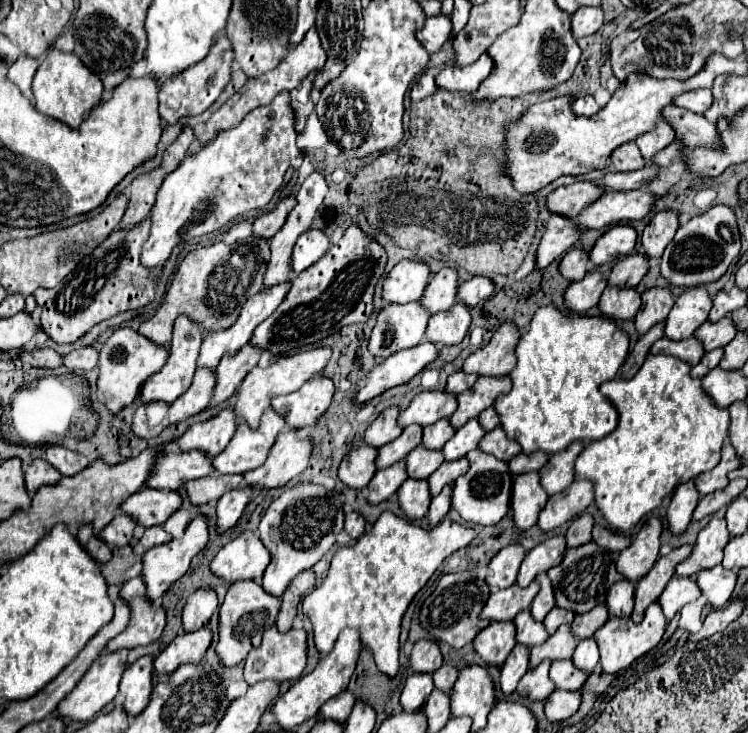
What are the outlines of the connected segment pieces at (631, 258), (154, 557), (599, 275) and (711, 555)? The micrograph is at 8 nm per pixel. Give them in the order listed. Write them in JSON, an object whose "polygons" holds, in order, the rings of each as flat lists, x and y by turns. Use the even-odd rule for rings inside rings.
{"polygons":[[[639,253,627,255,625,259,615,263,615,267,611,271,611,277,609,277,609,285,615,285,615,287,637,287,637,283,643,279,647,269,649,269,647,255,643,255,643,253,641,255]],[[199,515,199,517,195,517,195,519,187,525,185,535,183,535,181,539,173,539,173,541,165,543,165,545,157,545,157,547,145,551,145,553,143,553,143,569,141,569,141,577,143,577,145,587,147,587,145,597,147,597,151,603,159,601,161,595,163,595,181,575,185,575,185,571,187,571,189,565,191,565,191,559,193,559,205,545,207,545,207,521,205,521,205,517]],[[589,271,581,281,575,281,565,291,565,303,571,311,583,313,595,307,607,287,607,273]],[[713,517,697,535,697,543,691,555,677,565,677,575,695,575,703,569,715,567,723,559,723,549,729,543,731,535,727,531,725,519]]]}

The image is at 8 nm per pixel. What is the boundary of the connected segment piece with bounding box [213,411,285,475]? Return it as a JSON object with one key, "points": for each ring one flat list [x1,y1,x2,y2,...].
{"points":[[273,411,263,413,257,429,249,429,245,427,245,423,239,423,225,451,217,455,217,459,213,459,215,471,223,475,233,475,257,469,265,461,273,439,283,427,285,423,281,423,281,415,273,415]]}

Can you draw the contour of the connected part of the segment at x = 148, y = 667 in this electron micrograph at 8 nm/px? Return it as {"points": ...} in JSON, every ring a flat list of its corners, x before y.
{"points":[[145,655,139,657,135,663,127,665,123,671,123,679,119,683,119,693,125,697,125,711,135,717,141,709,147,707,149,695,153,689,153,657]]}

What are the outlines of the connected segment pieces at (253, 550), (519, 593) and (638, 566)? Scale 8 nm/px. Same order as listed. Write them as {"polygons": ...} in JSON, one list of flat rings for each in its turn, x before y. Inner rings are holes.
{"polygons":[[[243,531,229,541,213,559,211,571,231,583,241,579,261,579,269,565,269,551,255,531]],[[533,581,525,589,519,587,519,585,511,585,507,589,491,593,489,601,485,603,485,607,481,611,481,619,509,621,509,619,513,619,513,615,517,615,519,611,523,611,531,605,537,591,539,591,539,583]],[[651,517,637,533,633,543,621,551,617,559,617,569,623,573,623,577,637,583,653,567,659,555,661,531,663,531,661,517]]]}

